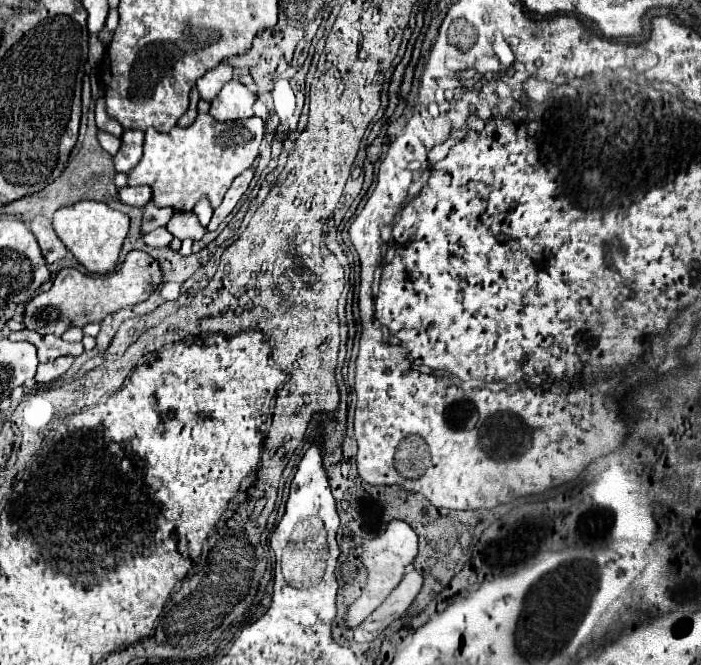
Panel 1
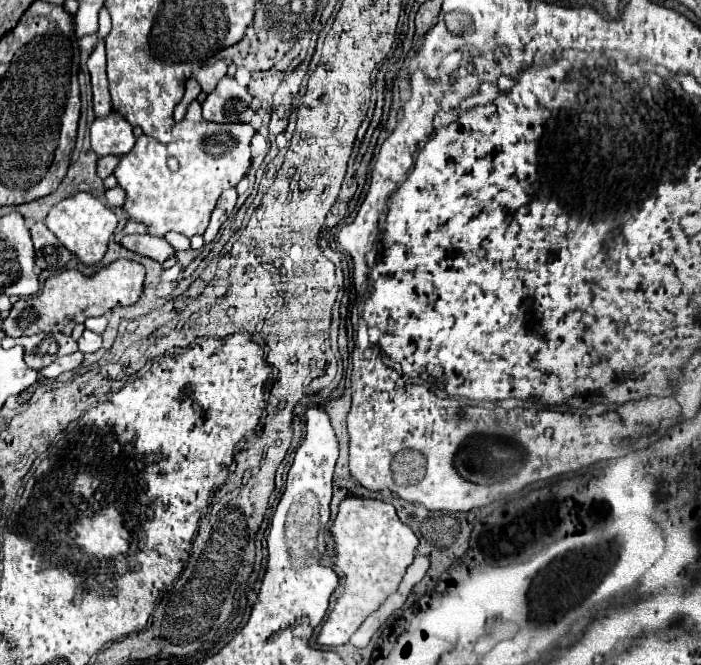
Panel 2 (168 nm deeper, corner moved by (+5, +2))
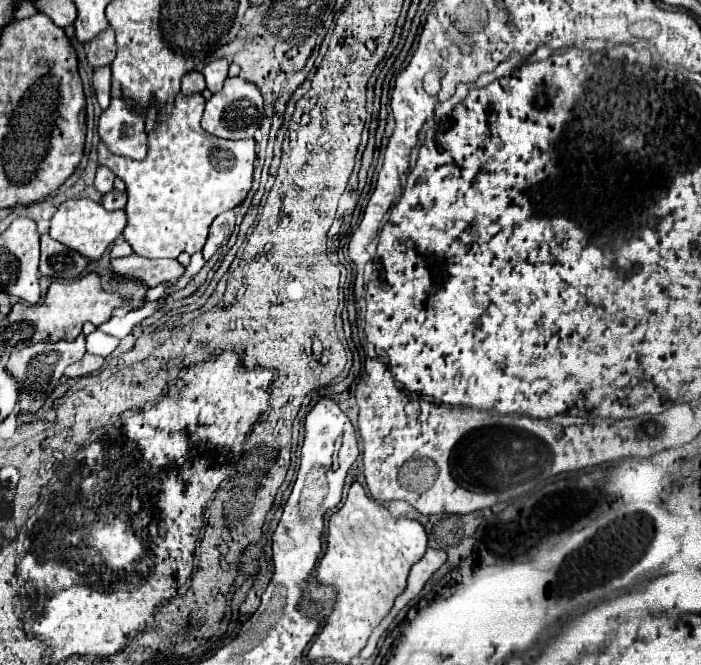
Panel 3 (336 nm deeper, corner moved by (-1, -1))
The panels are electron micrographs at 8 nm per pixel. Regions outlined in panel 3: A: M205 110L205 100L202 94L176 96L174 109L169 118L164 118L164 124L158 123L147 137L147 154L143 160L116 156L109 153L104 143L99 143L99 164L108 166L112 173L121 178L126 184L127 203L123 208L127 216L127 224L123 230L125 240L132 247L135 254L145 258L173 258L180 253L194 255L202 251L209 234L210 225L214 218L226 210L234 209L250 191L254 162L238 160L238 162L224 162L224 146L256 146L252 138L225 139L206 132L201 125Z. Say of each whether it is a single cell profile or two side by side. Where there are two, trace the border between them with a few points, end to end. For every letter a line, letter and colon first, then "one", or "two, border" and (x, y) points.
A: one

